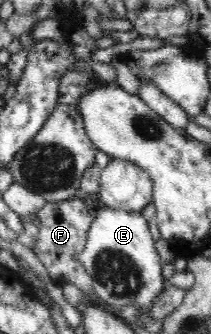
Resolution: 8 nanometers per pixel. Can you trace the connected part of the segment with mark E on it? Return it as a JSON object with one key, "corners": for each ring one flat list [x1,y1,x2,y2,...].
{"corners":[[103,207,98,209,96,218,88,230,88,238,84,250,76,256,85,271,92,277,93,291,99,302,122,310,122,306,135,306,138,312,149,312,153,300,164,290,162,265,155,248,156,238,150,234,148,220,140,212,126,212,122,209]]}

